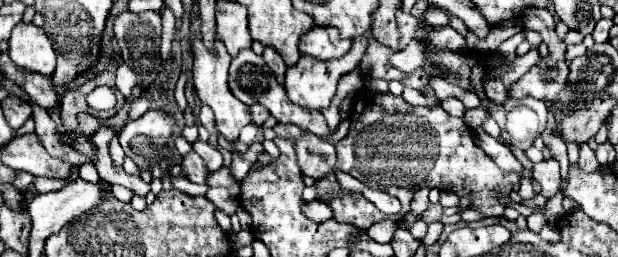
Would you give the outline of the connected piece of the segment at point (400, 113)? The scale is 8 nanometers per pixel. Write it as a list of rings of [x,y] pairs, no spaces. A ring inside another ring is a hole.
[[[363,91],[357,95],[351,109],[349,133],[335,147],[335,169],[353,175],[377,191],[387,191],[401,201],[401,211],[397,215],[385,215],[364,197],[357,199],[355,194],[341,198],[335,196],[331,201],[335,219],[339,223],[351,223],[359,229],[369,229],[381,219],[403,219],[403,215],[409,211],[413,193],[423,187],[437,187],[441,191],[457,193],[459,197],[473,193],[473,205],[477,211],[487,217],[501,217],[505,207],[495,201],[495,193],[509,195],[511,189],[519,183],[517,173],[505,173],[499,169],[495,161],[475,143],[473,131],[465,125],[463,119],[447,115],[439,105],[413,107],[401,97],[393,97],[391,93]]]

